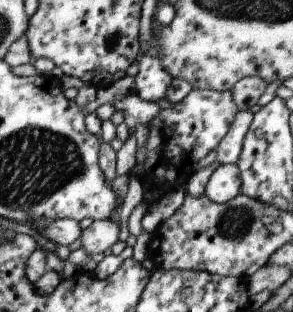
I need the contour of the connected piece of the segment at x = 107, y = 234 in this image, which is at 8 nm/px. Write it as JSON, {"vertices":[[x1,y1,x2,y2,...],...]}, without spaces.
{"vertices":[[107,219,93,221,90,226,80,232,80,247,85,254,101,254,117,242,118,223]]}

